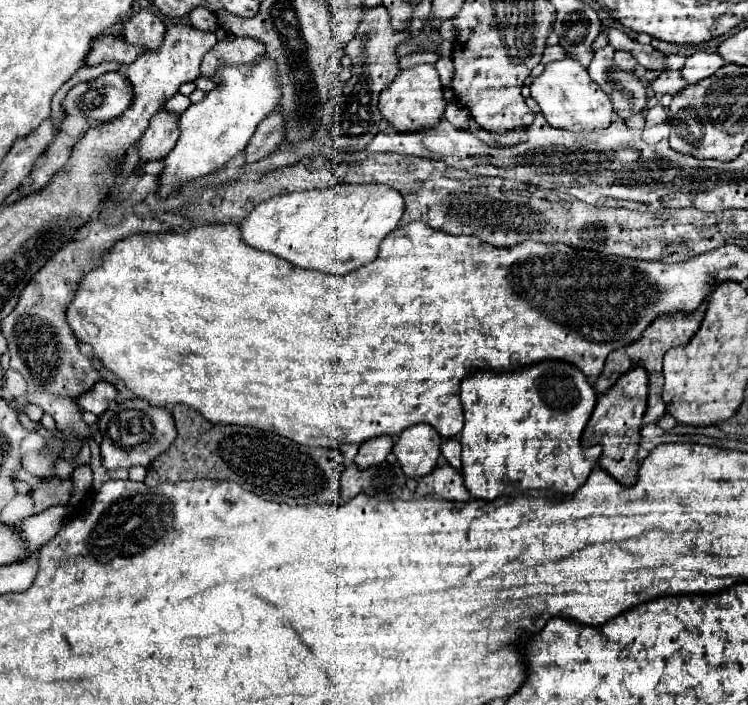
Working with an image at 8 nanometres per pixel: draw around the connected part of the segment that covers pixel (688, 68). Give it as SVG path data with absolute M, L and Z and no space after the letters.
M695 52L693 56L687 58L687 64L681 70L681 74L685 76L685 80L689 84L695 84L695 82L699 82L703 78L713 76L725 64L727 62L719 54L715 54L715 52Z

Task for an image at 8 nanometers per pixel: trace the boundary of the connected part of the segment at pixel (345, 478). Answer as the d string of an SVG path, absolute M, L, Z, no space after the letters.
M383 462L375 468L369 468L367 472L363 472L351 464L341 474L341 498L351 500L357 494L401 496L403 488L405 488L405 480L407 478L403 476L397 462L393 462L393 464Z

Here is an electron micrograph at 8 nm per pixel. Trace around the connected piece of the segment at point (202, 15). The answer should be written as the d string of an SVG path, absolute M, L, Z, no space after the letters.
M195 8L193 14L189 16L189 20L191 20L191 26L201 30L201 32L215 32L219 28L215 14L211 14L205 8Z

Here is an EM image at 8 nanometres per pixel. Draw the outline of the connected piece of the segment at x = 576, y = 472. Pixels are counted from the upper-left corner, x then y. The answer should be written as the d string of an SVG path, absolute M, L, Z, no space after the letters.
M557 360L539 362L515 372L473 372L461 384L461 402L465 410L463 444L463 480L475 500L491 502L499 496L523 494L525 490L553 490L573 494L585 484L601 456L599 446L581 446L581 432L595 408L597 394L587 378L575 368Z

